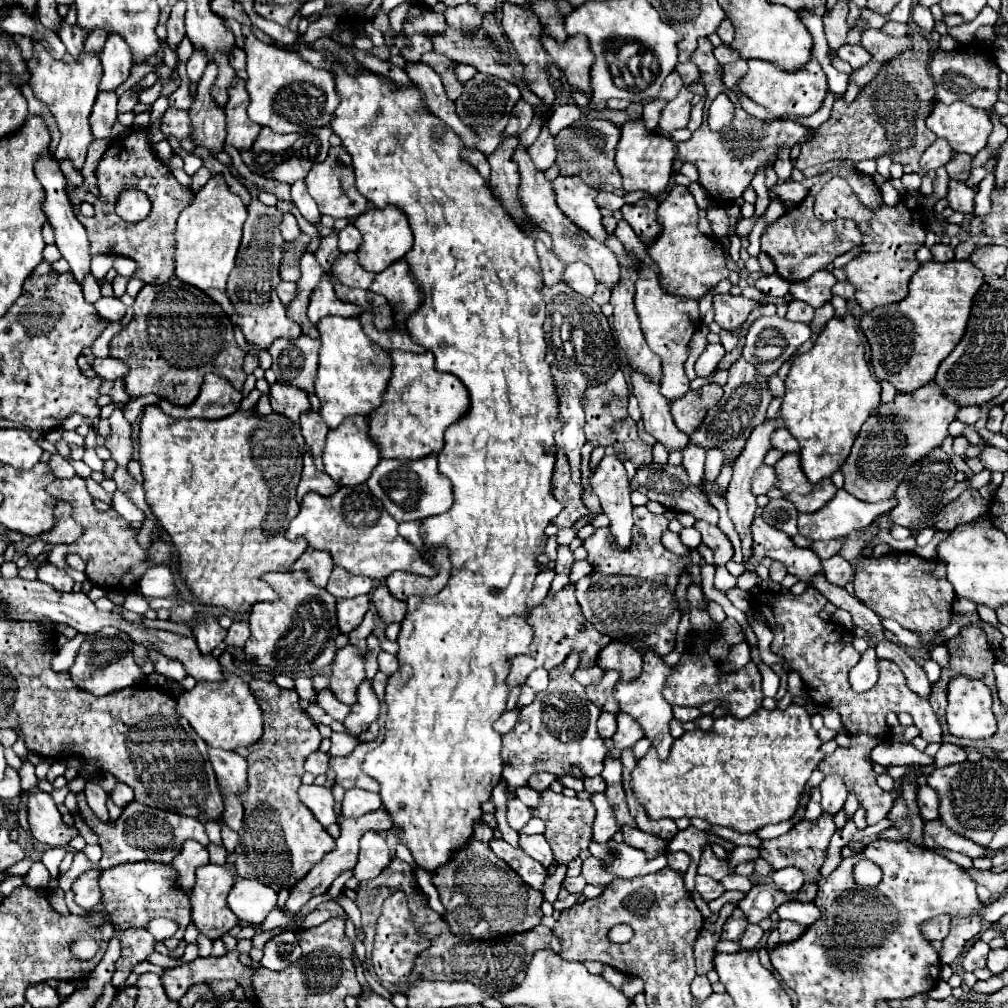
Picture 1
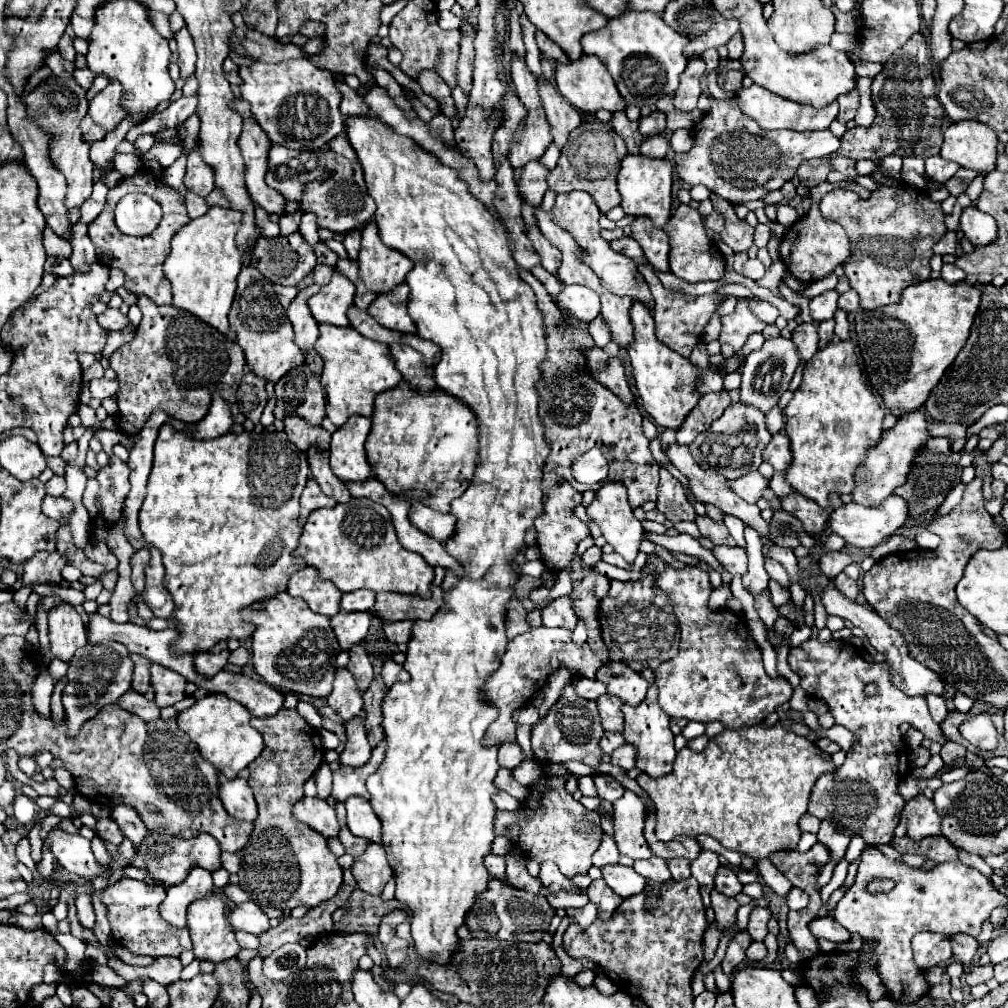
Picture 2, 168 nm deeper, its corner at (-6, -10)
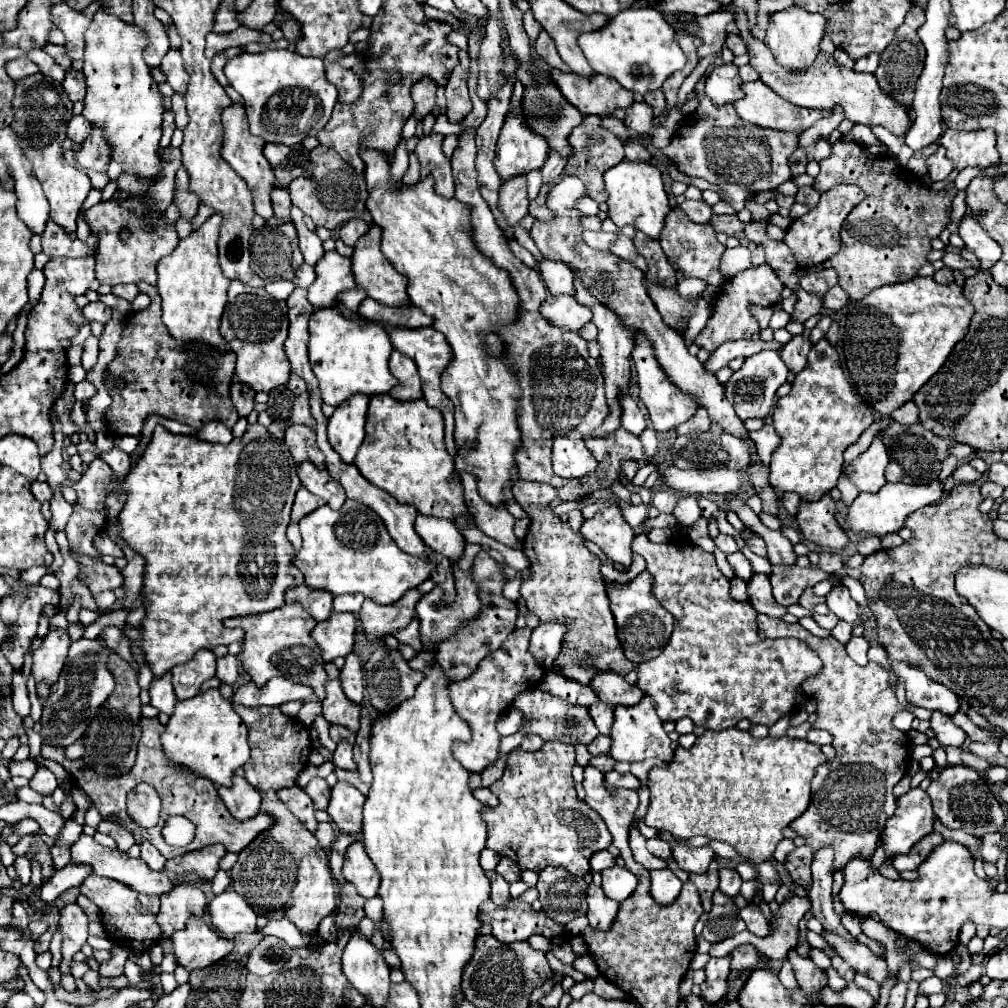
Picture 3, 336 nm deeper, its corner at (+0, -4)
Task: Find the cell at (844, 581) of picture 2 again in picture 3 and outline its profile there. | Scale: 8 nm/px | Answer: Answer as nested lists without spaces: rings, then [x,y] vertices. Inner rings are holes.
[[[836,587],[826,595],[828,609],[838,615],[842,621],[854,623],[858,619],[858,603],[850,597],[846,587]]]

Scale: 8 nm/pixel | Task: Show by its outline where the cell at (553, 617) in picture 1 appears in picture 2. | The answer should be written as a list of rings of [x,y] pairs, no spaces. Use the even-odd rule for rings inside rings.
[[[536,627],[528,633],[522,633],[518,637],[514,637],[508,643],[506,653],[502,655],[500,667],[496,673],[490,675],[490,679],[484,685],[484,697],[496,705],[500,709],[498,719],[488,727],[486,731],[486,741],[484,745],[502,745],[506,741],[514,741],[514,729],[516,723],[512,721],[512,713],[514,709],[522,707],[526,701],[530,701],[538,691],[540,691],[540,681],[542,685],[546,683],[546,679],[558,671],[558,669],[568,669],[574,673],[574,677],[586,677],[586,679],[594,679],[596,671],[606,665],[592,649],[590,643],[582,643],[576,645],[572,641],[572,631],[570,629],[562,629],[562,627]]]

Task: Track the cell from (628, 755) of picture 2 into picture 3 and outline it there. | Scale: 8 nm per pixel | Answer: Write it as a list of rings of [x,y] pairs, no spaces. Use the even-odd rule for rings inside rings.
[[[598,755],[598,757],[592,757],[592,759],[588,761],[588,765],[592,765],[592,767],[596,767],[596,769],[600,769],[602,773],[612,771],[614,763],[616,763],[616,761],[614,761],[610,755]]]

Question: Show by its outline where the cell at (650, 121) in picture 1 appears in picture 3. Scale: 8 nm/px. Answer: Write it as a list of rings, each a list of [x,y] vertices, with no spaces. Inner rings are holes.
[[[632,103],[626,109],[624,123],[634,135],[648,135],[652,129],[652,121],[654,121],[652,107],[646,103]]]

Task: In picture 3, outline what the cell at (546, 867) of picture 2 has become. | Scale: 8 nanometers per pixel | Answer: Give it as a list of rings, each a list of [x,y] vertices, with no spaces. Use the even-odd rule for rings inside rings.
[[[546,867],[540,871],[536,885],[540,903],[546,915],[552,915],[556,923],[566,925],[568,921],[586,915],[586,889],[588,883],[582,877],[570,875],[562,867]]]

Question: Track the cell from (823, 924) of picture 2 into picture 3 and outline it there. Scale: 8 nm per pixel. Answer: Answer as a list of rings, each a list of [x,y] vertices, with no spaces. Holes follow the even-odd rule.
[[[824,931],[822,937],[838,951],[838,955],[844,961],[848,961],[858,973],[864,973],[870,979],[874,979],[880,987],[890,977],[886,961],[880,959],[880,957],[876,957],[866,945],[862,945],[862,943],[850,943],[850,941],[846,941],[846,939],[842,939],[842,937],[834,935],[834,933],[828,933],[828,931]]]

